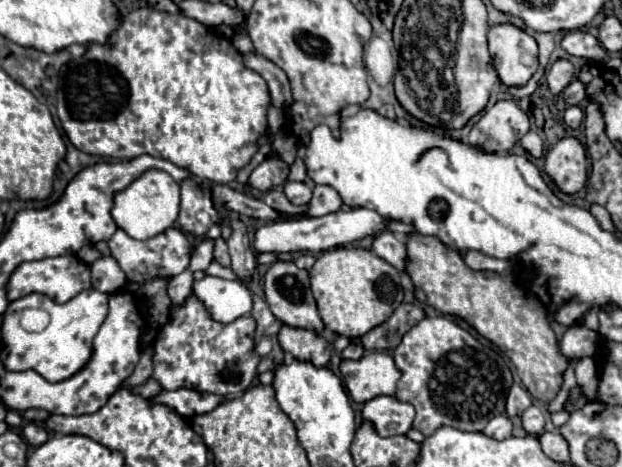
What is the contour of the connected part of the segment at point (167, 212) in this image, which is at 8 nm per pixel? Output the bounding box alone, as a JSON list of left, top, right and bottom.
[111,169,179,239]

